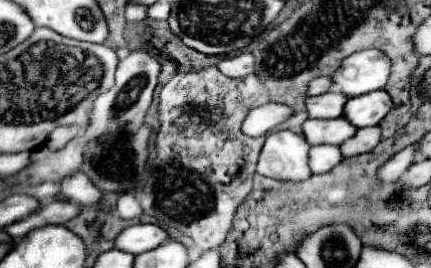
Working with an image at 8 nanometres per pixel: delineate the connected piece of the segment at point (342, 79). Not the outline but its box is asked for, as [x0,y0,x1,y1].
[331,50,389,98]

